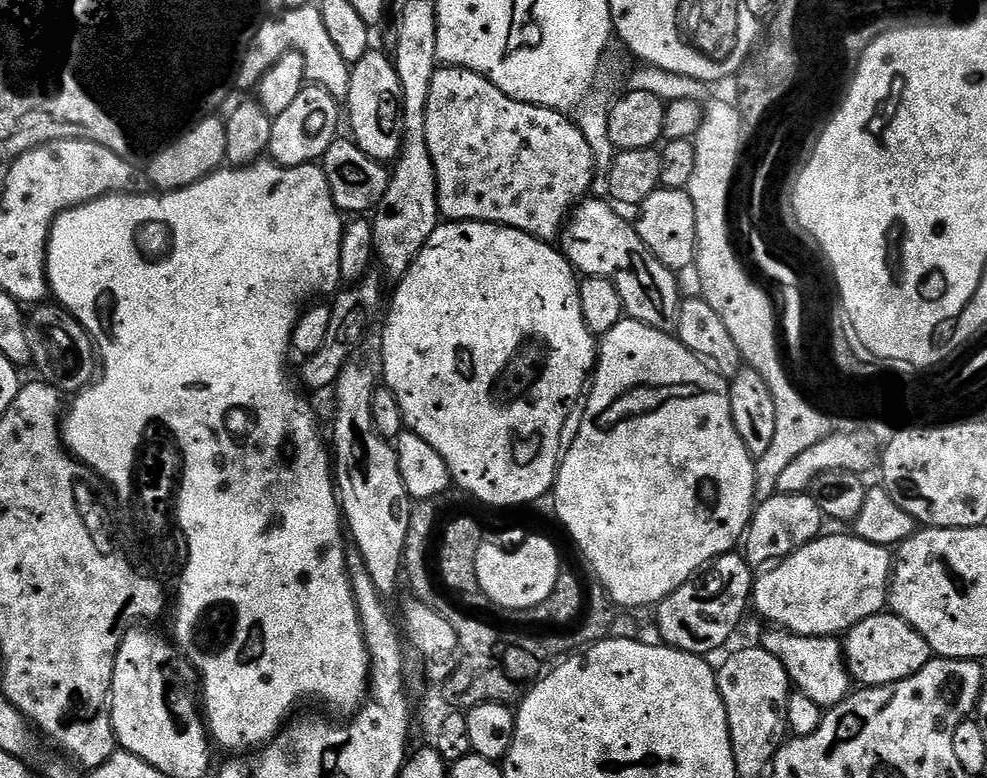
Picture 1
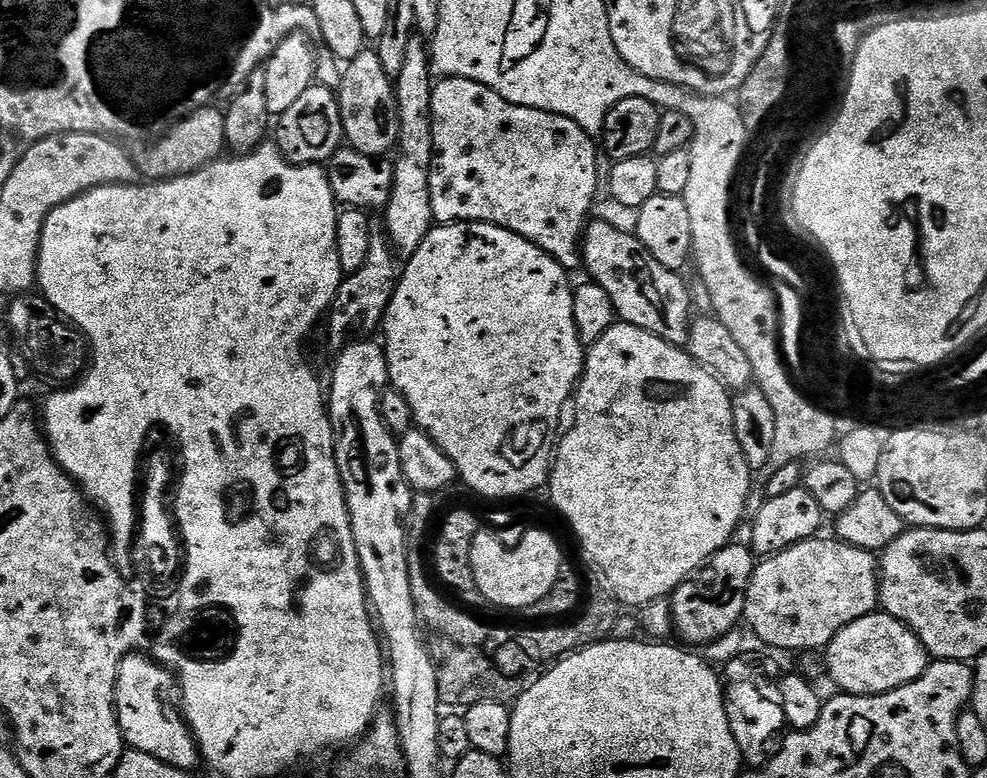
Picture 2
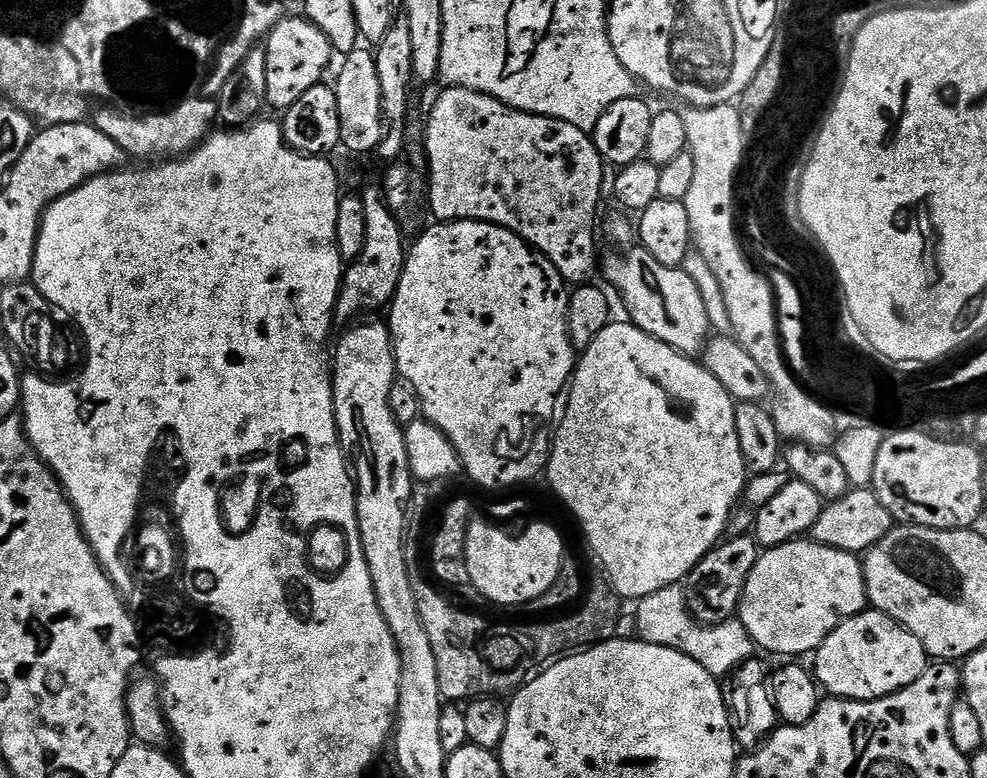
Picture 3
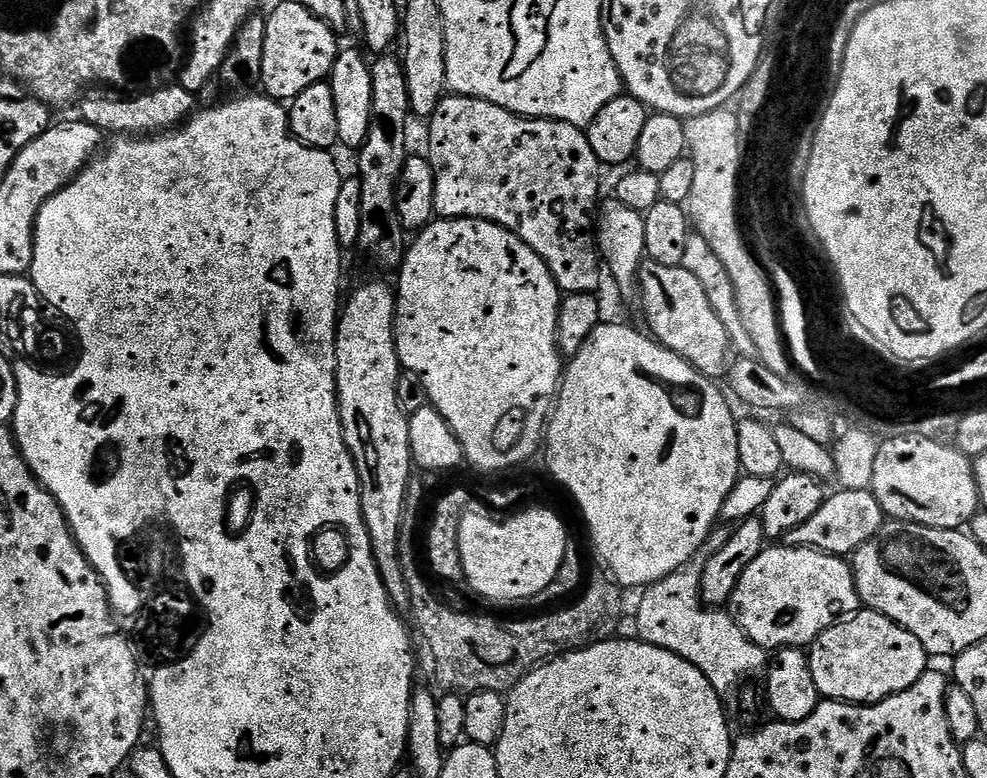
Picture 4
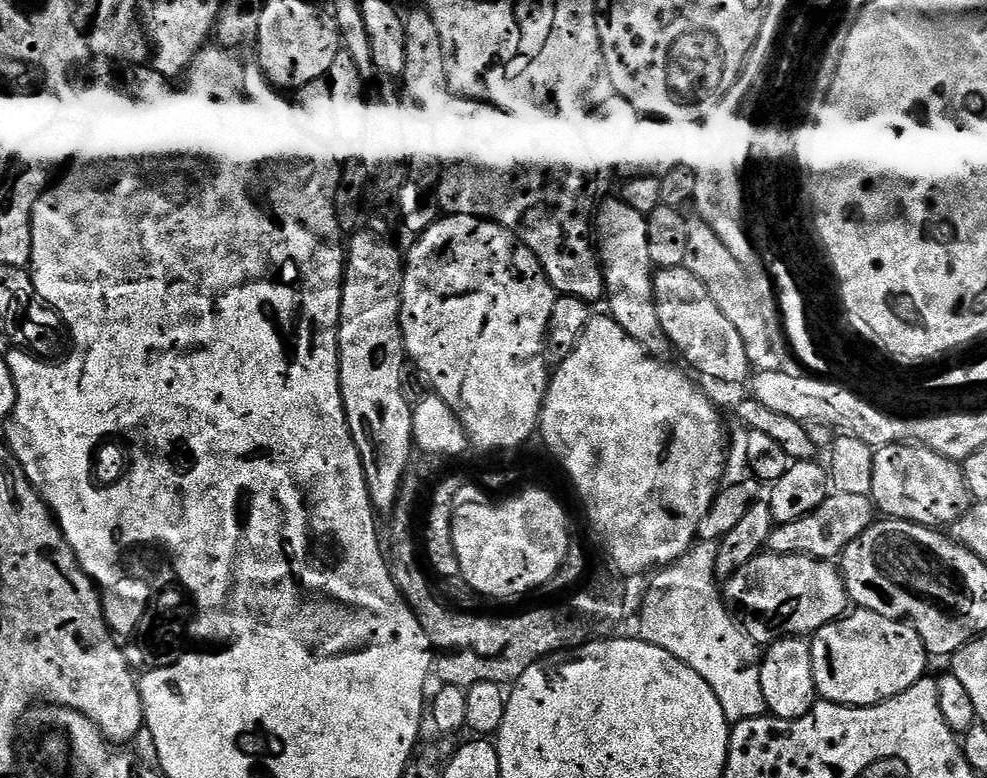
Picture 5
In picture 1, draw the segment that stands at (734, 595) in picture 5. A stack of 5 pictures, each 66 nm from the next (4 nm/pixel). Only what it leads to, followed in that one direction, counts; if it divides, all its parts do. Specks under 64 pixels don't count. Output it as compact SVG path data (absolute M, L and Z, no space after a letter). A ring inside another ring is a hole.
M854 534L848 536L827 536L821 535L819 538L811 540L806 546L802 546L797 552L791 552L779 561L775 566L769 567L767 570L755 577L752 585L752 602L751 607L756 608L756 612L764 620L769 620L769 625L775 626L777 629L793 632L799 636L834 636L839 637L841 634L847 634L850 629L858 622L862 622L871 616L879 616L885 611L888 602L888 586L892 578L892 570L894 567L894 556L891 551L882 546L878 546L874 542L866 542L862 538L858 538Z

